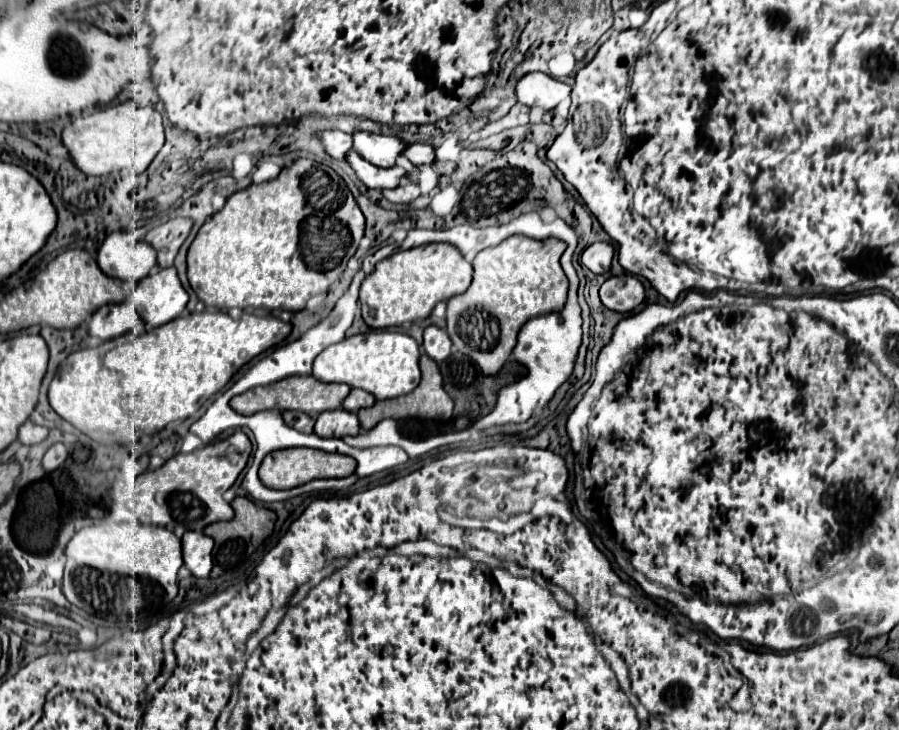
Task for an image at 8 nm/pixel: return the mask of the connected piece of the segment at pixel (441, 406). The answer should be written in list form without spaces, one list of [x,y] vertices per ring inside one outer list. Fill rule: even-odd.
[[[422,355],[422,381],[418,385],[418,389],[414,389],[414,393],[410,393],[410,397],[398,397],[394,401],[376,401],[374,407],[370,409],[360,409],[358,411],[358,419],[362,429],[372,429],[374,425],[378,425],[382,419],[404,419],[404,417],[420,417],[420,419],[450,419],[452,417],[452,409],[454,403],[448,397],[448,393],[442,387],[442,375],[440,369],[436,365],[434,359]]]

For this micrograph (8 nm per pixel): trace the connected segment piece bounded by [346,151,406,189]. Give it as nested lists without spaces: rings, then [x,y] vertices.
[[[356,151],[346,153],[346,163],[356,171],[356,177],[370,189],[392,189],[400,183],[400,179],[406,175],[406,171],[398,165],[394,167],[376,167],[368,163],[366,159],[358,157]]]

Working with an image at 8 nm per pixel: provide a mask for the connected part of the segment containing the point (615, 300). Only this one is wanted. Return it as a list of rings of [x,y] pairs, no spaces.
[[[612,275],[600,287],[602,303],[618,313],[630,313],[644,301],[644,285],[634,275]]]

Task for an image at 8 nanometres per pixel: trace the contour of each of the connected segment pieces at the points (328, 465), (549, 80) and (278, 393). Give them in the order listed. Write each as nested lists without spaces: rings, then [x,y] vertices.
[[[282,449],[264,457],[258,477],[270,489],[294,489],[314,479],[342,479],[356,471],[356,461],[348,455],[314,451],[314,449]]]
[[[540,71],[526,73],[516,85],[516,99],[520,103],[530,105],[530,107],[542,107],[544,111],[554,109],[568,95],[570,95],[568,85]]]
[[[294,375],[294,377],[288,377],[288,379],[282,379],[278,383],[272,383],[268,387],[254,387],[242,395],[236,395],[232,401],[230,401],[230,407],[242,415],[252,415],[256,411],[264,411],[264,409],[272,409],[278,407],[280,411],[286,411],[286,409],[294,409],[294,411],[304,411],[308,415],[320,415],[324,411],[334,411],[342,405],[342,401],[348,397],[350,393],[350,387],[348,385],[342,385],[342,383],[322,383],[318,381],[316,377],[312,375],[306,375],[306,377],[300,377],[300,375]]]

